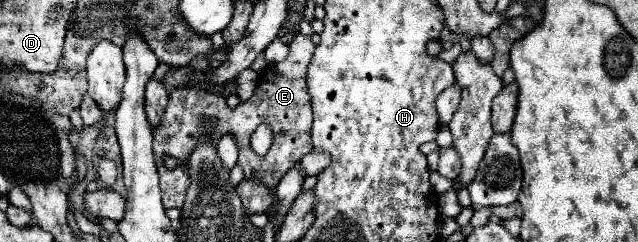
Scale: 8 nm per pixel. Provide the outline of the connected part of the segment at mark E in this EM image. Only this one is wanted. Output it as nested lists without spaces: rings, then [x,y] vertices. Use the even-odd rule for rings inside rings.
[[[298,33],[294,41],[290,43],[290,53],[284,61],[276,63],[274,67],[266,69],[262,75],[262,81],[258,83],[254,97],[250,103],[240,103],[236,109],[230,109],[224,103],[224,97],[216,97],[214,93],[208,91],[198,91],[198,89],[174,89],[170,93],[170,101],[164,113],[164,121],[160,127],[154,129],[154,157],[158,165],[158,175],[160,175],[160,189],[162,189],[162,203],[166,209],[176,207],[182,209],[186,189],[188,189],[188,175],[186,167],[174,167],[168,169],[164,165],[164,157],[174,157],[180,161],[188,159],[188,153],[196,147],[196,137],[200,137],[200,125],[204,119],[214,121],[216,133],[212,133],[212,141],[220,141],[224,133],[232,133],[238,141],[240,147],[240,157],[238,165],[244,169],[244,177],[252,177],[274,189],[282,175],[298,163],[306,153],[312,151],[312,139],[310,139],[310,127],[312,127],[312,105],[310,105],[310,95],[306,89],[306,71],[312,61],[316,45],[312,43],[310,37]],[[268,123],[274,127],[274,145],[268,151],[268,155],[258,157],[250,149],[250,135],[256,131],[258,125]]]

